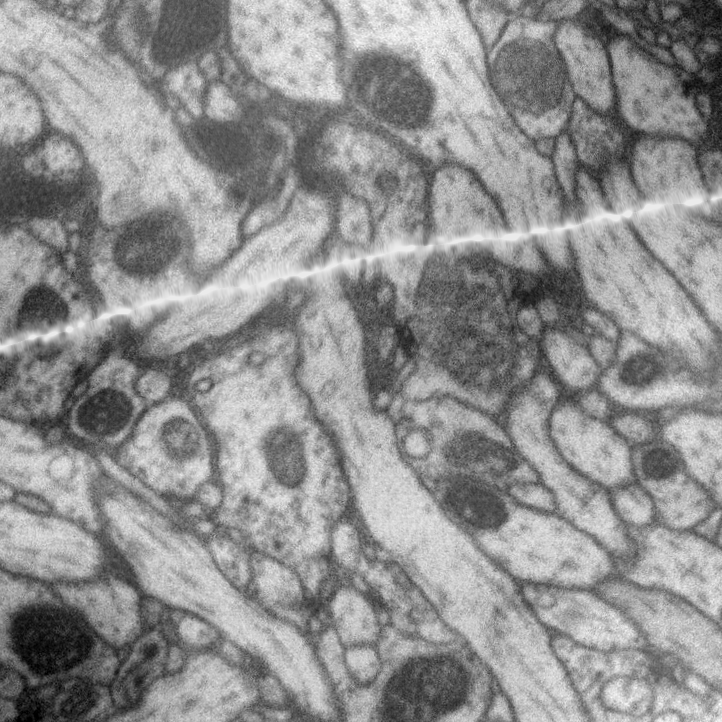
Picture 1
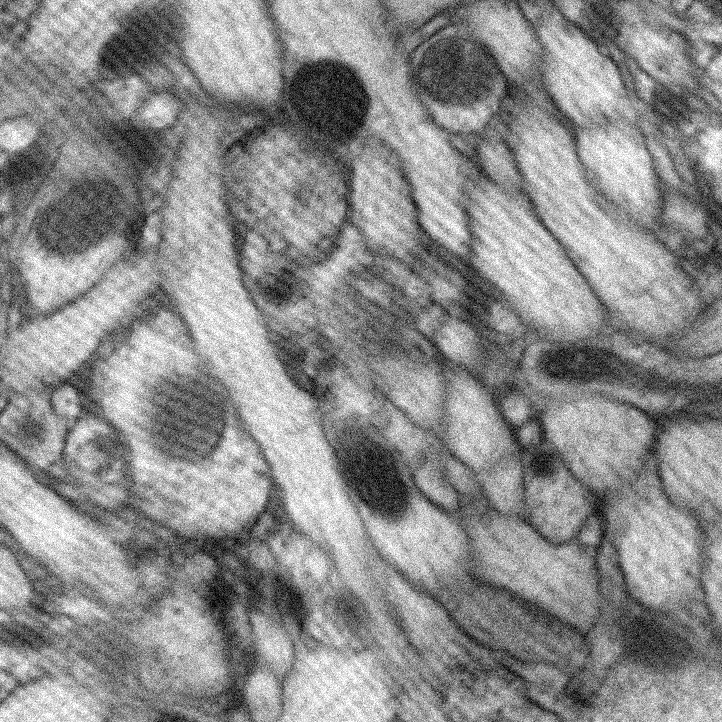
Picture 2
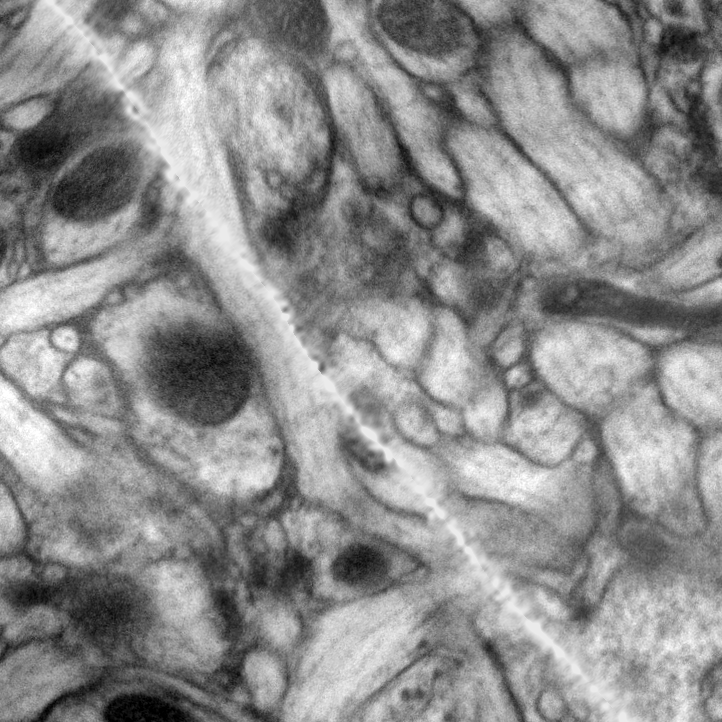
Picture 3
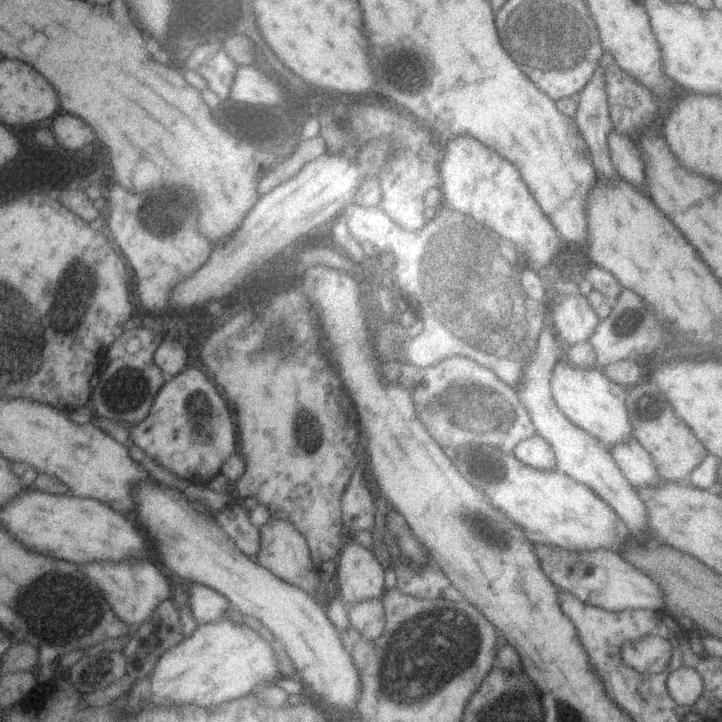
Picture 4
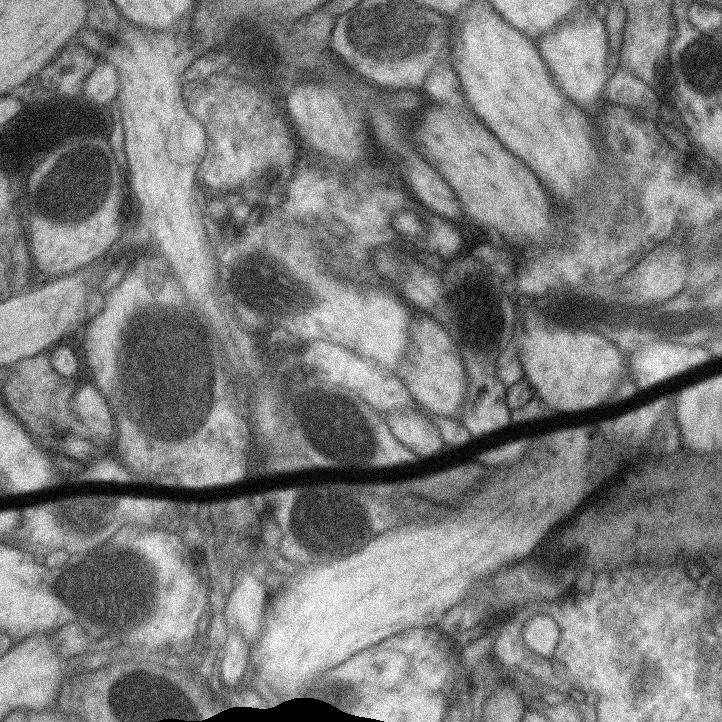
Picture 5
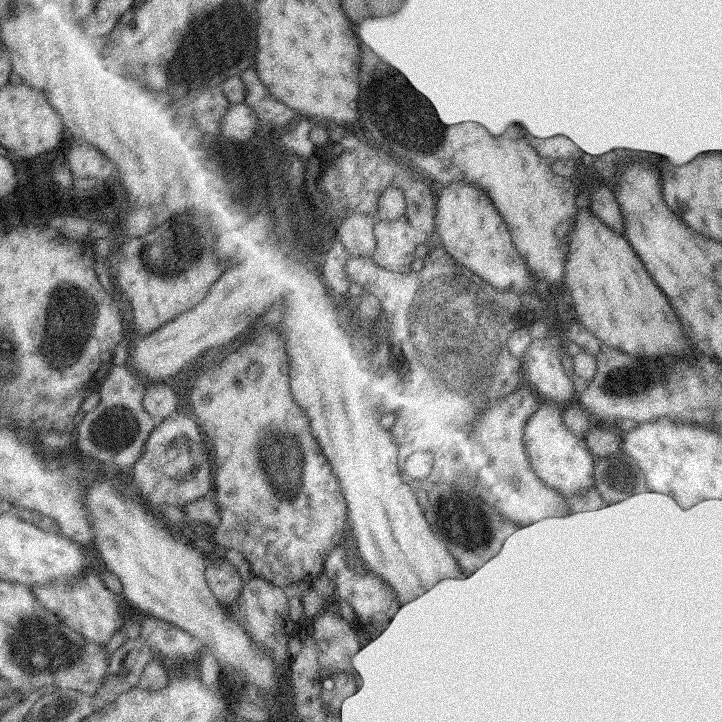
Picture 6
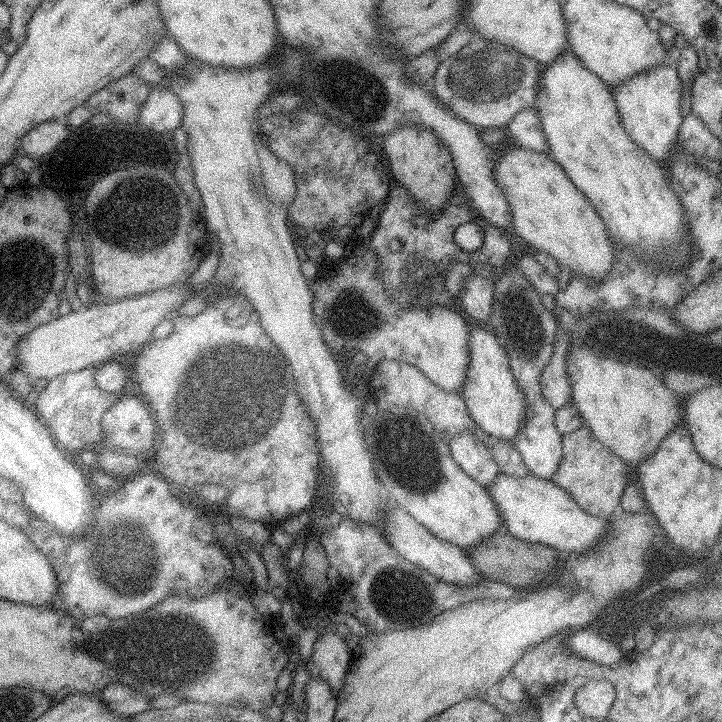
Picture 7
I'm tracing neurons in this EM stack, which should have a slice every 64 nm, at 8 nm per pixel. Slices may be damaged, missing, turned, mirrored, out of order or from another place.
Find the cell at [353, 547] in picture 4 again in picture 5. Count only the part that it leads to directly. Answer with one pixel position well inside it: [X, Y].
[245, 610]

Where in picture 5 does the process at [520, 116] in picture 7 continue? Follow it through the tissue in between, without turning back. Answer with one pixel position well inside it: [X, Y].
[442, 86]

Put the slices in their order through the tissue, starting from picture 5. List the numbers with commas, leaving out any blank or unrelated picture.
5, 7, 3, 2, 6, 1, 4

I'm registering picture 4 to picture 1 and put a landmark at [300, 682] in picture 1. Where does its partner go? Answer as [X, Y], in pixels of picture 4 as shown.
[308, 649]

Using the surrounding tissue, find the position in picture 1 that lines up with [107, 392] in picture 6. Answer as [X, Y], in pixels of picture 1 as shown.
[96, 379]

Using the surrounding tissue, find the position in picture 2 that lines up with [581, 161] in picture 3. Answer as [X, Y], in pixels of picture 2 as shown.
[595, 230]

